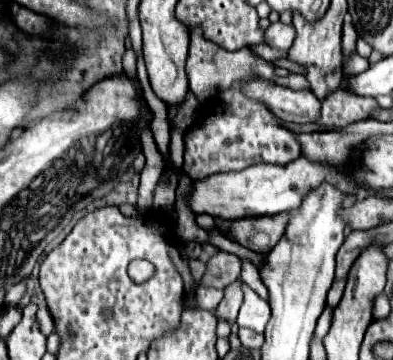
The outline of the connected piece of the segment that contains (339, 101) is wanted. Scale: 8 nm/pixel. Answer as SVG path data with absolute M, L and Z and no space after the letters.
M341 83L339 89L335 89L335 93L331 93L331 97L323 99L323 109L321 109L321 117L317 119L317 123L329 127L329 129L341 129L353 121L359 119L368 119L373 113L373 109L377 109L375 99L371 97L359 97L357 93L351 93L351 89L347 89L347 85Z

